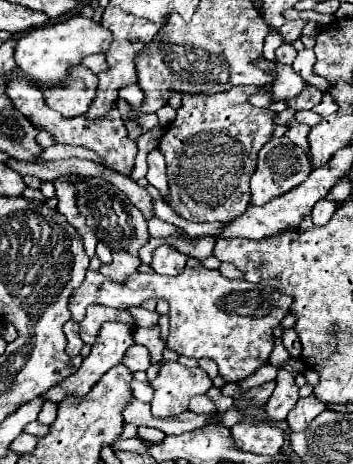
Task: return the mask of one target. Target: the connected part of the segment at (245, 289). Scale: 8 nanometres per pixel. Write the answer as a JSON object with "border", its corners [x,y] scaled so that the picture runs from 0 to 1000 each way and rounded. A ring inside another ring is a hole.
{"border":[[[535,558],[518,588],[496,597],[462,597],[439,588],[377,588],[348,610],[297,597],[280,584],[246,584],[241,606],[201,636],[195,670],[207,692],[235,692],[241,666],[258,653],[365,666],[394,662],[416,644],[467,644],[479,653],[484,718],[473,748],[507,765],[569,774],[592,769],[620,787],[620,808],[637,825],[677,825],[717,808],[734,791],[762,782],[773,756],[773,709],[819,675],[824,640],[756,619],[745,610],[654,606],[620,584],[581,580],[569,567]]]}

